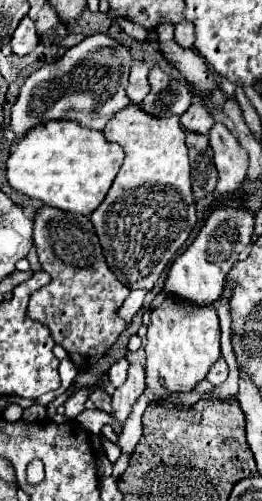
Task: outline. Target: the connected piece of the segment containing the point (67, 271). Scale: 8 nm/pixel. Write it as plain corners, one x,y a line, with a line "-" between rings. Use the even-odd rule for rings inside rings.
52,207
40,209
34,219
34,245
42,269
52,275
52,283
30,297
26,315
44,323
56,343
68,351
76,367
88,371
116,343
118,333
126,329
118,317
118,309
130,289
108,269
94,227
84,215
80,217
-
56,269
60,271
56,273

